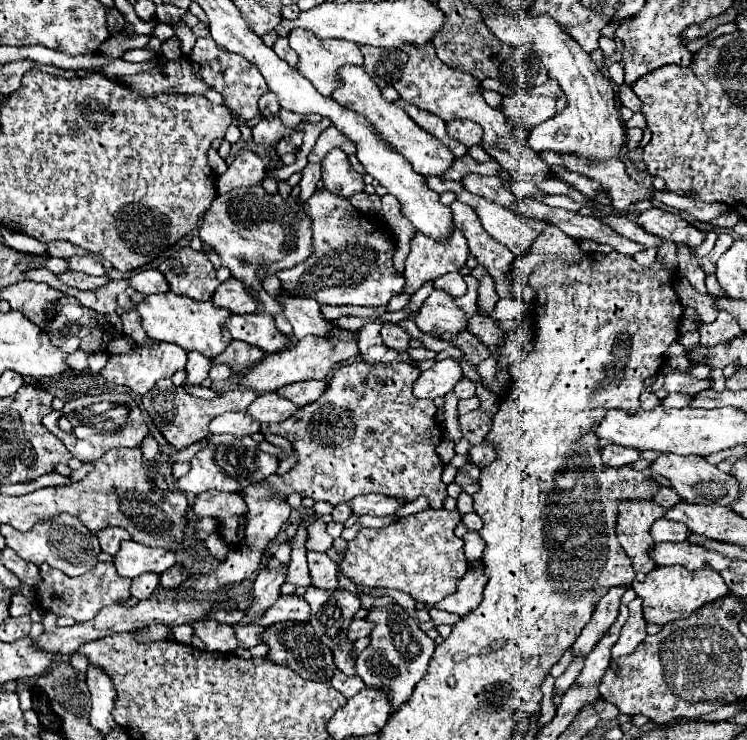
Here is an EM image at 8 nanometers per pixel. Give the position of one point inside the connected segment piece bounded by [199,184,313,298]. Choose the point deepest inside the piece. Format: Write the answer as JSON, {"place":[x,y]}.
{"place":[248,228]}

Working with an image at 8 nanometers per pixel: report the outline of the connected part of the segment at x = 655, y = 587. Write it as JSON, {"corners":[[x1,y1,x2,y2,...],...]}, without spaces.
{"corners":[[659,566,655,572,649,572,643,582,633,582,631,588,637,592,639,598,643,598,643,616,645,622,655,624,667,624,679,618,687,618,691,612,701,608,703,604,709,604,729,592,725,580,719,576,717,570,703,566,701,570,687,570,685,566]]}

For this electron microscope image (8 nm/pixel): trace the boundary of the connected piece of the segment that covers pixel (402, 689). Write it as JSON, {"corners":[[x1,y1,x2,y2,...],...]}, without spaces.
{"corners":[[391,604,387,608,371,606,367,612,369,614,365,618,373,622,375,628,369,636,371,638,369,646,355,658,355,670,367,686,389,690,389,696,393,696,391,706,393,710,397,710,411,696,415,684,425,676,427,664,435,650,435,642,419,628,415,618,399,604]]}

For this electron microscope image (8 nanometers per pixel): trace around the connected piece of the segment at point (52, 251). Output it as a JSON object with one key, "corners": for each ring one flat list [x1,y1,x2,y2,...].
{"corners":[[53,240,47,244,47,254,57,256,57,258,71,258,71,256,79,256,81,248,67,240]]}

